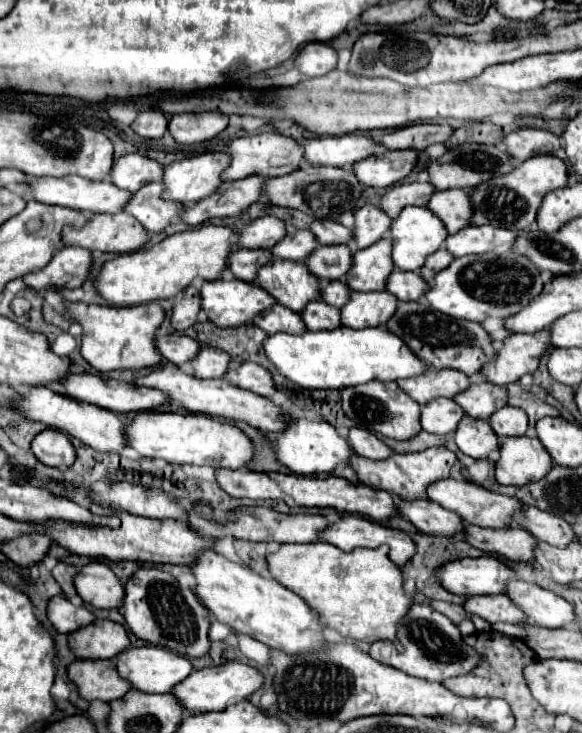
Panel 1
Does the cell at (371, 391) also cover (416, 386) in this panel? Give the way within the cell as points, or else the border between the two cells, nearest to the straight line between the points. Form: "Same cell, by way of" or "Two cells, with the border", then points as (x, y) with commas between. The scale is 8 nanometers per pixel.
Two cells, with the border (395, 381), (402, 392), (405, 392), (412, 400), (421, 405)

